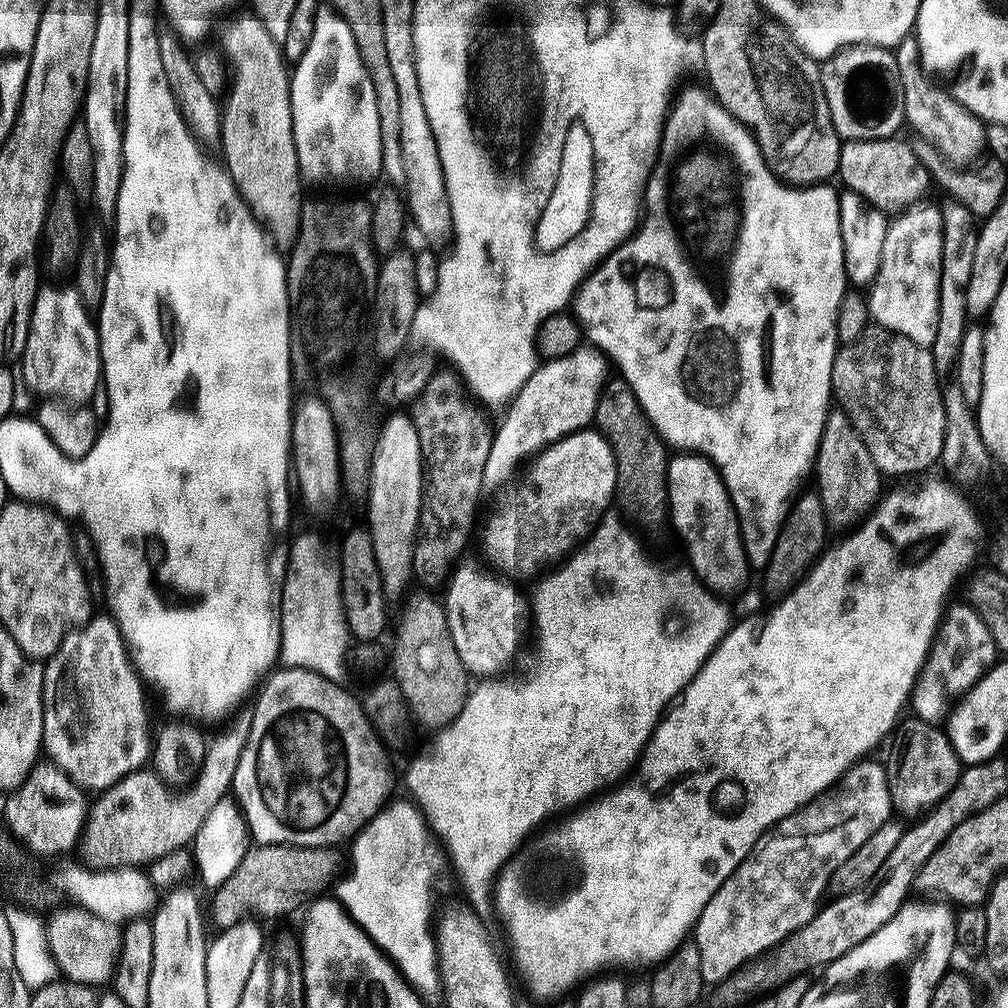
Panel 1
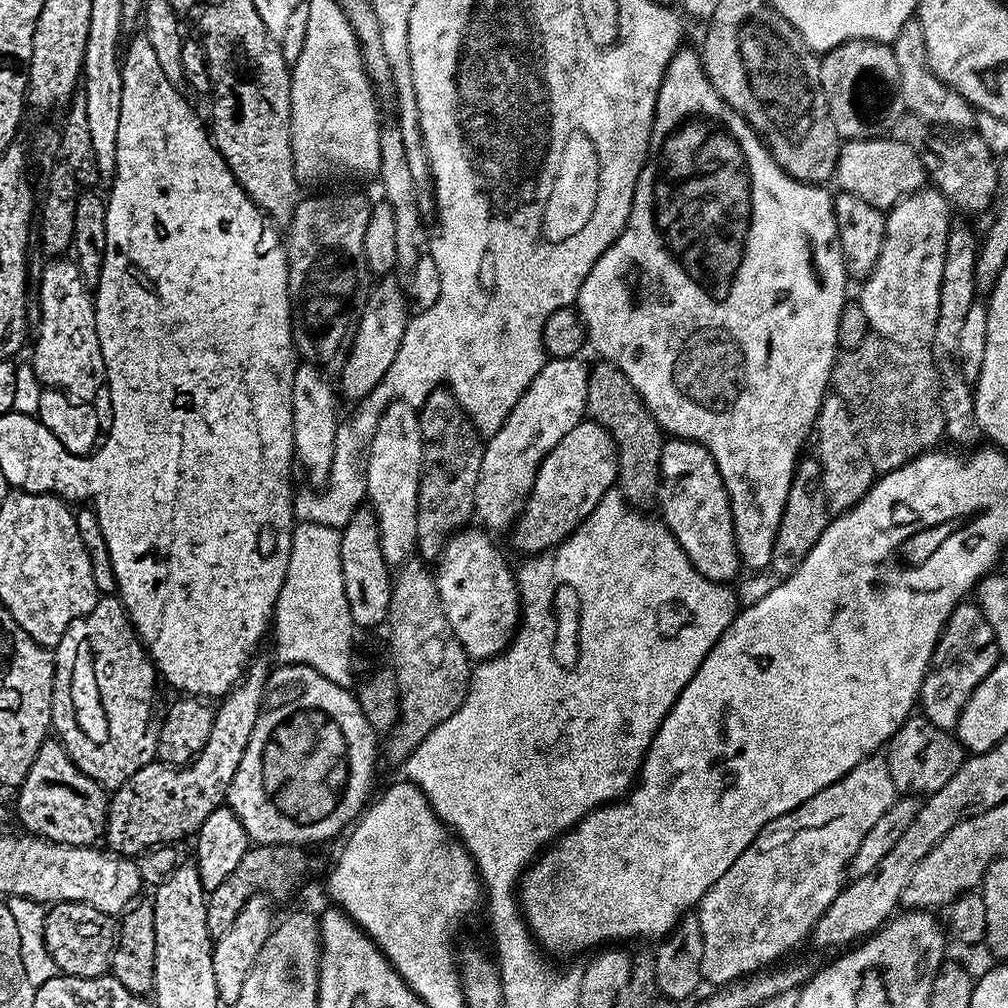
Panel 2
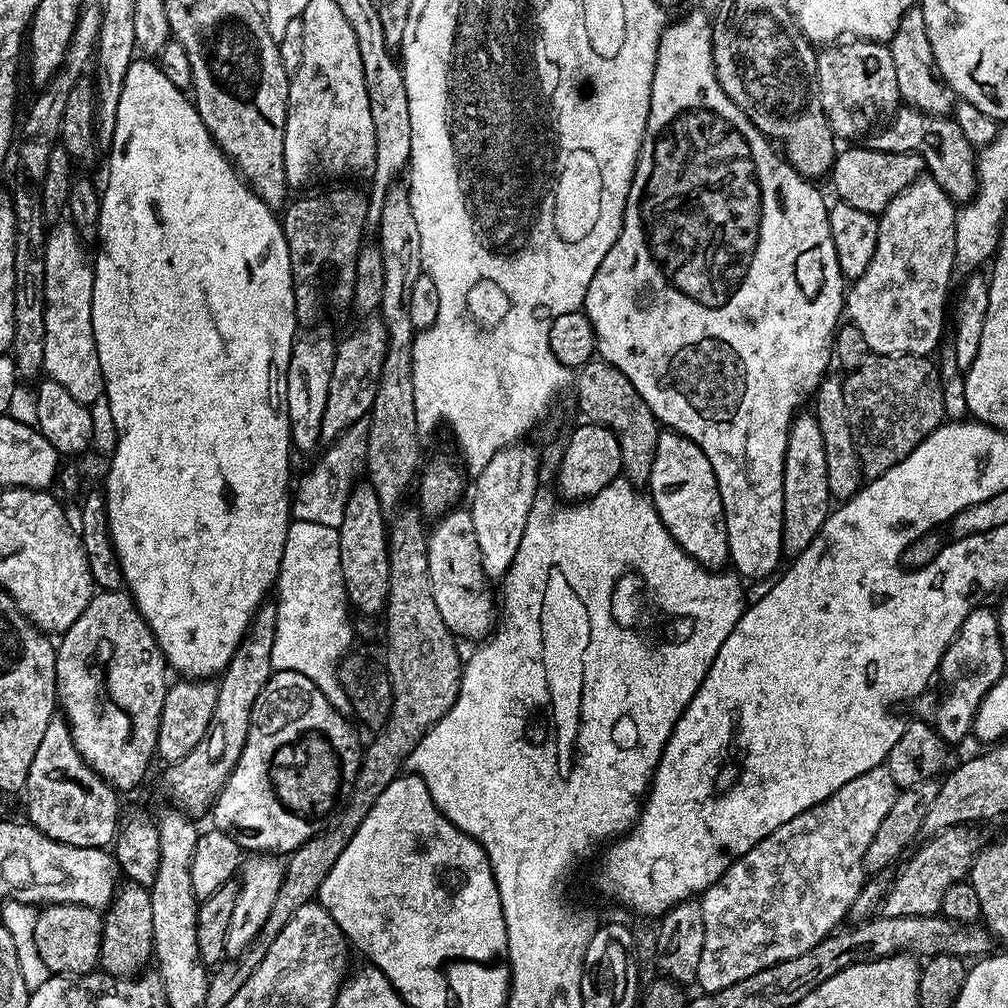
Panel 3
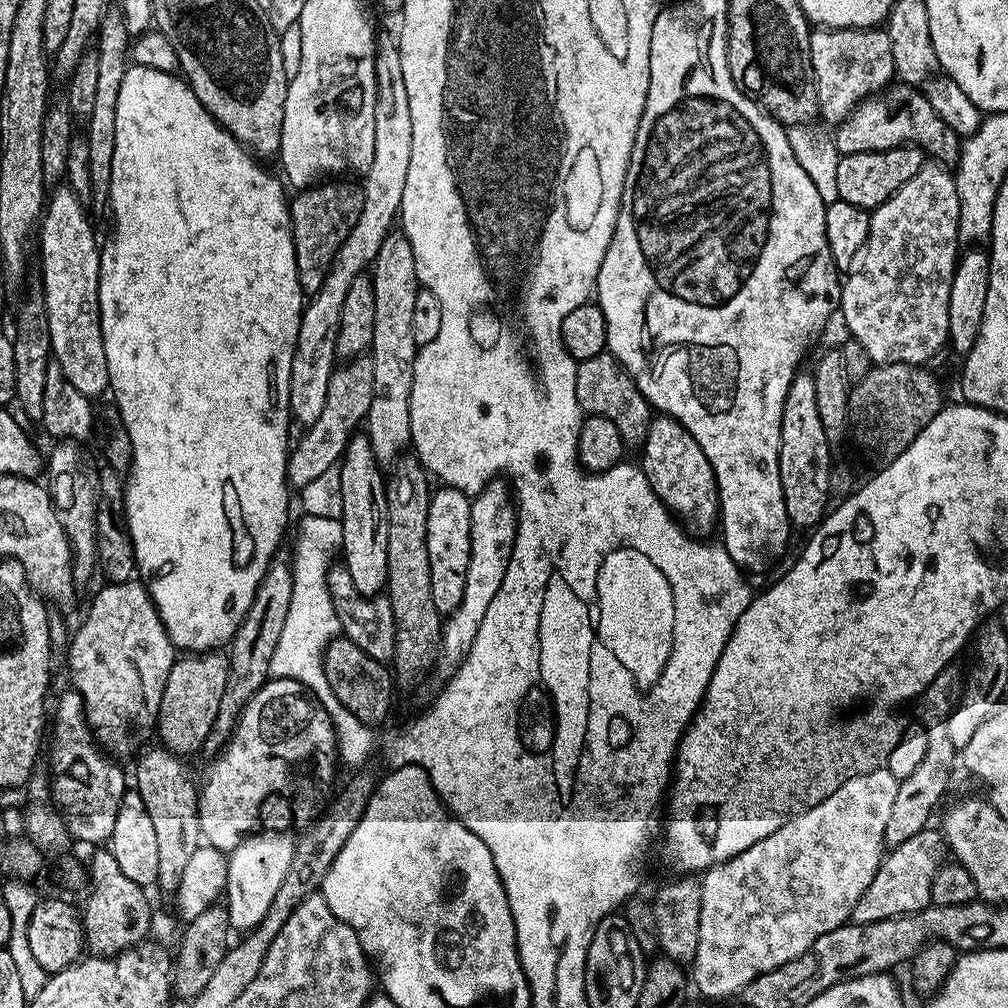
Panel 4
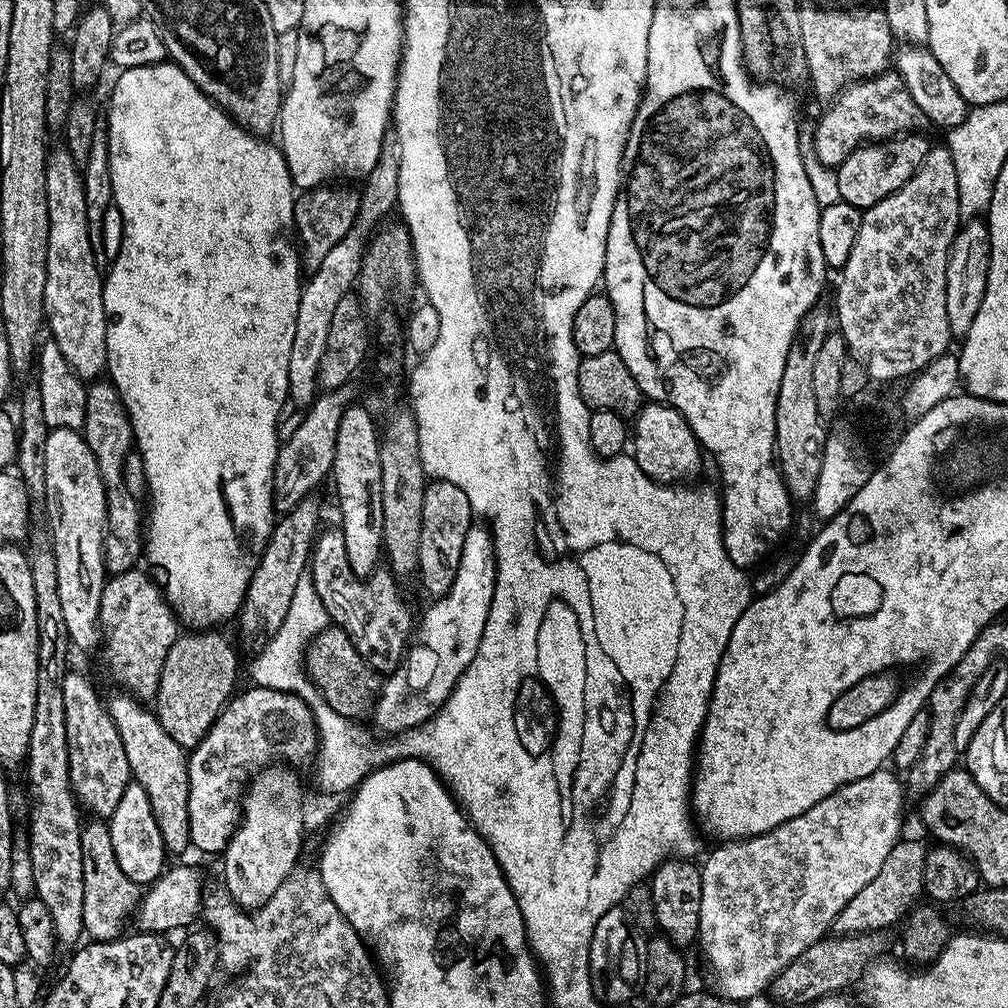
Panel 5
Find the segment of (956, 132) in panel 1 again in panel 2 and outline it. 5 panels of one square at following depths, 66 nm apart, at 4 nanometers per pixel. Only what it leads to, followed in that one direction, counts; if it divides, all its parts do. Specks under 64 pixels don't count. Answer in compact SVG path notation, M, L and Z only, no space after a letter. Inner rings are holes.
M913 18L903 24L902 30L896 35L896 39L892 42L895 50L895 62L899 66L900 80L900 96L903 98L905 109L918 118L923 123L930 126L940 126L936 124L952 124L960 128L971 129L975 123L975 113L972 106L968 103L964 96L958 94L948 84L942 83L931 69L928 67L928 51L925 48L924 28L921 26L919 19Z

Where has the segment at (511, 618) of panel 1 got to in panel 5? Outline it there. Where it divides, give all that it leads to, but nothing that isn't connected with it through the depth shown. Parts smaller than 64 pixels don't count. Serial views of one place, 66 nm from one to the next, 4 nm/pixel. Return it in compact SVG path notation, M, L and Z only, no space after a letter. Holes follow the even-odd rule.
M432 480L424 489L422 498L422 546L420 547L420 566L418 577L429 592L429 597L445 596L458 574L458 562L462 558L462 542L466 542L468 529L473 527L474 513L466 494L445 480Z

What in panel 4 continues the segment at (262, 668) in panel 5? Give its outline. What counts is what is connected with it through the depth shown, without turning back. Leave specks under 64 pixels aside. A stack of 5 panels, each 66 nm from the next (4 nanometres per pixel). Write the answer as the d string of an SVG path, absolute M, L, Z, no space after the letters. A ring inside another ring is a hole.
M300 516L300 529L296 532L296 545L292 548L290 563L294 578L294 592L290 594L290 610L286 614L286 627L274 658L270 658L270 673L277 680L296 680L315 699L324 702L332 695L330 682L326 682L324 652L328 643L341 635L338 614L328 589L328 569L342 545L342 522L334 518Z

